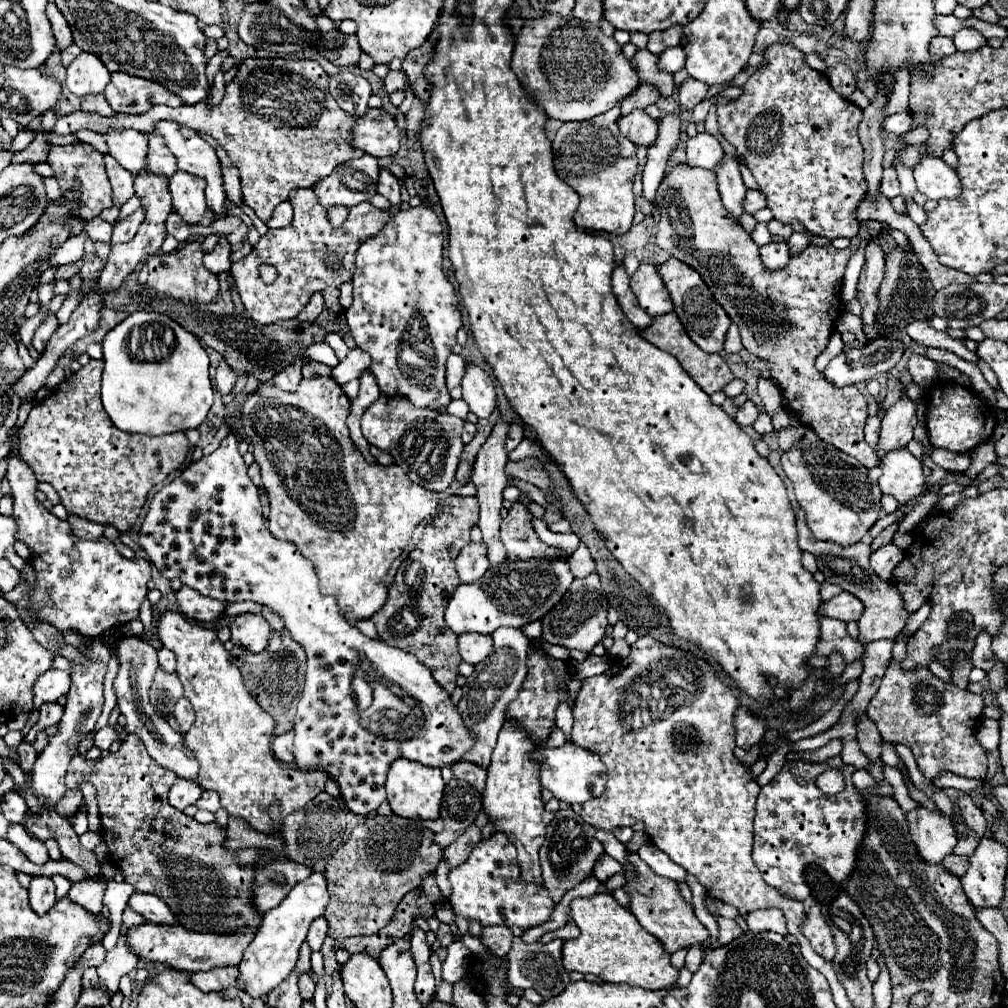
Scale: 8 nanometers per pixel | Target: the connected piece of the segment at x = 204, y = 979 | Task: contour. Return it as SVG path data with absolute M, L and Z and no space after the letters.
M222 966L222 968L212 968L206 972L188 972L190 982L194 982L202 992L218 992L226 986L238 986L236 976L238 976L238 968L236 966Z

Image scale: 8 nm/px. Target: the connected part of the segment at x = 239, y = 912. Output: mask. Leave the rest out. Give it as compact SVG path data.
M128 734L120 749L100 760L88 760L86 754L76 752L70 760L70 788L80 790L80 782L90 782L96 788L96 802L102 820L102 840L108 846L110 864L124 874L124 882L132 884L140 892L150 892L162 898L174 912L176 924L194 932L212 934L238 934L246 928L260 928L262 912L254 912L250 904L250 884L254 884L254 872L262 864L272 860L258 860L254 868L242 868L236 864L236 850L224 846L226 828L218 824L200 824L192 816L176 810L168 802L168 790L178 776L162 768L146 752L142 740L135 734Z

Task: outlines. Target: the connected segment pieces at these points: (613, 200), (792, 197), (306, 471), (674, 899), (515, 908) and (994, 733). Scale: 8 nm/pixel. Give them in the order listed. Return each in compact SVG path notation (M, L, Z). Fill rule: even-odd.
M620 104L584 122L564 122L552 140L554 168L558 178L572 186L580 196L580 206L574 212L574 222L580 228L602 230L610 234L624 234L634 220L634 194L632 182L638 172L636 150L616 126L620 116Z
M774 42L772 46L768 46L764 52L764 62L752 72L752 76L746 80L746 84L742 86L742 94L736 98L736 100L730 100L726 106L718 106L718 124L720 124L720 132L724 134L724 138L736 146L738 150L738 156L742 158L742 162L750 168L752 176L756 178L760 190L768 196L768 208L772 210L774 218L780 220L782 224L792 224L794 220L798 220L808 232L812 234L822 234L830 240L834 238L840 238L840 236L846 236L846 238L852 238L858 228L860 228L860 222L854 218L856 214L856 208L860 204L860 200L864 198L866 194L866 182L864 182L864 174L862 174L862 160L864 160L864 152L862 152L862 146L860 146L860 140L858 140L858 124L862 120L862 110L858 106L854 106L850 100L842 98L840 94L834 92L834 88L830 86L828 78L810 68L806 64L806 54L800 52L796 46L792 44L780 44L780 42Z
M330 376L302 378L296 392L284 392L278 386L264 382L256 392L246 396L238 412L242 438L254 446L252 454L270 496L270 532L282 540L294 542L298 550L312 560L320 578L320 592L336 598L346 620L356 622L370 618L386 602L388 590L380 584L388 568L408 548L414 528L436 512L438 492L410 482L406 470L396 464L380 468L364 460L348 436L346 418L350 414L350 400ZM332 440L338 442L340 452L332 452Z
M628 852L628 860L634 870L624 870L624 876L626 876L624 888L630 896L630 910L638 918L638 922L644 926L644 930L650 932L652 936L656 936L664 944L666 952L670 952L670 954L682 946L692 946L696 942L706 946L708 944L706 940L710 934L700 924L700 920L694 916L692 906L682 900L680 890L678 890L678 882L654 874L648 868L648 864L640 860L638 852Z
M502 832L482 838L468 854L466 862L448 872L448 882L452 886L452 896L448 902L456 916L464 920L476 920L482 928L498 924L528 930L548 922L554 912L554 902L550 900L548 888L540 882L522 880L516 862L516 848Z
M986 716L980 720L980 744L986 752L998 748L998 720Z

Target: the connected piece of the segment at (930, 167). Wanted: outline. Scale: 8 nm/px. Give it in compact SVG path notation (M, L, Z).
M922 156L922 162L914 168L914 178L918 190L930 200L944 200L962 194L962 182L952 166L942 158Z

